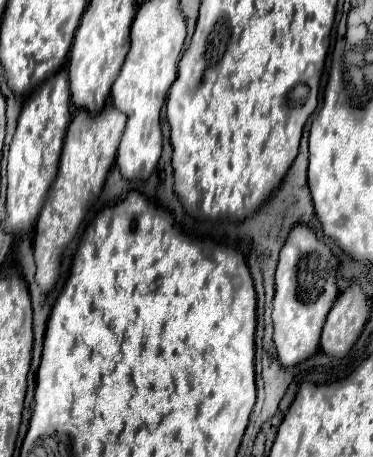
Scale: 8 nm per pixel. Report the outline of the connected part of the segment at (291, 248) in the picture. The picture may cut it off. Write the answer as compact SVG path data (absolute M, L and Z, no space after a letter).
M298 223L292 227L276 267L276 295L272 311L274 345L282 367L294 367L316 353L326 315L338 297L336 269L338 259L316 239L308 225Z

